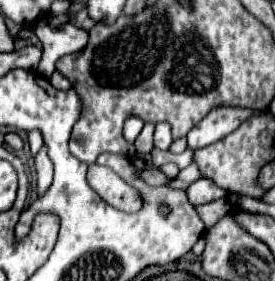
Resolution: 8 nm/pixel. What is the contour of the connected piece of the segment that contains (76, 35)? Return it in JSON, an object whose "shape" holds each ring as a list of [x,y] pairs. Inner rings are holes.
{"shape":[[[71,23],[53,27],[53,25],[37,25],[35,27],[35,35],[43,47],[43,59],[37,67],[39,73],[43,73],[43,77],[51,77],[51,73],[55,71],[55,61],[63,55],[69,53],[77,53],[87,45],[87,31],[73,27]]]}

